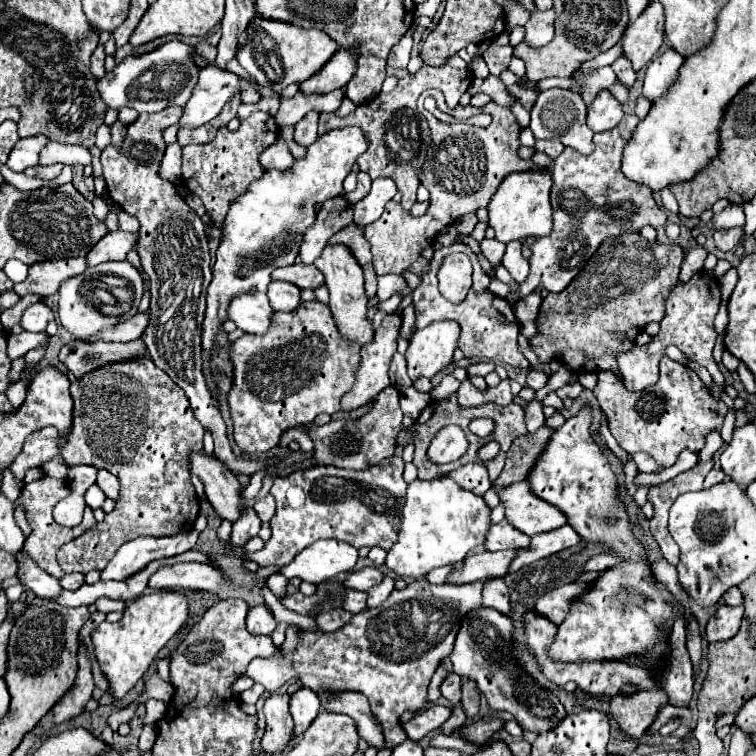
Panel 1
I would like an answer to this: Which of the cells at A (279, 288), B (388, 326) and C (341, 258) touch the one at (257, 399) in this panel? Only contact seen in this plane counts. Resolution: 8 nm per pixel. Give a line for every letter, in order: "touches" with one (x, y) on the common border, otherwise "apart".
A: touches (289, 311)
B: touches (355, 377)
C: touches (339, 329)

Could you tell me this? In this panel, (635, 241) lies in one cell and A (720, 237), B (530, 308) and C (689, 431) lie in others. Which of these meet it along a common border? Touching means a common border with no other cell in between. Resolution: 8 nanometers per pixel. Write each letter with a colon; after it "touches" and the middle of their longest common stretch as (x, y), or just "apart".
A: apart
B: touches (538, 310)
C: touches (609, 369)

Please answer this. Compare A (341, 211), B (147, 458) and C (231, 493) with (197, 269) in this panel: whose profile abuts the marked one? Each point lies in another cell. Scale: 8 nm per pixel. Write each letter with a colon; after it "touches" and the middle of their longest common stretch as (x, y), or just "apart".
A: apart
B: touches (181, 388)
C: touches (226, 466)

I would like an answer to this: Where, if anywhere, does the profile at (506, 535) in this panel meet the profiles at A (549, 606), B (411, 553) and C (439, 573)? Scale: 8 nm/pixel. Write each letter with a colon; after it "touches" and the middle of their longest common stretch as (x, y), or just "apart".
A: apart
B: touches (487, 533)
C: apart

